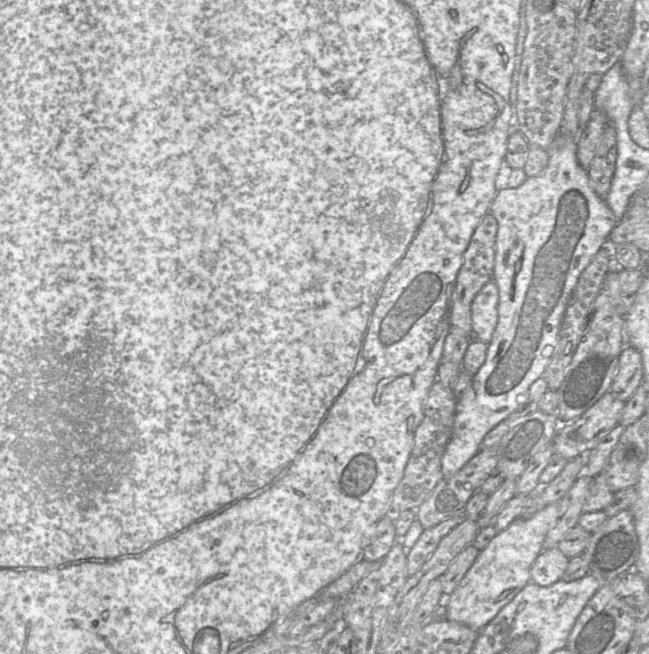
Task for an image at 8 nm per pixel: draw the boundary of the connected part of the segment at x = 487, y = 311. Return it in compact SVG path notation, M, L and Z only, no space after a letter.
M491 280L472 302L472 339L489 344L498 322L498 303L499 290Z

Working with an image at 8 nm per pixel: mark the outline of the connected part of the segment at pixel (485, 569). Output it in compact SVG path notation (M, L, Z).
M550 504L528 519L518 518L505 530L498 532L489 544L479 552L475 562L467 571L456 589L446 596L448 620L467 625L475 631L481 631L529 582L531 567L543 551L544 539L558 518L558 504Z

